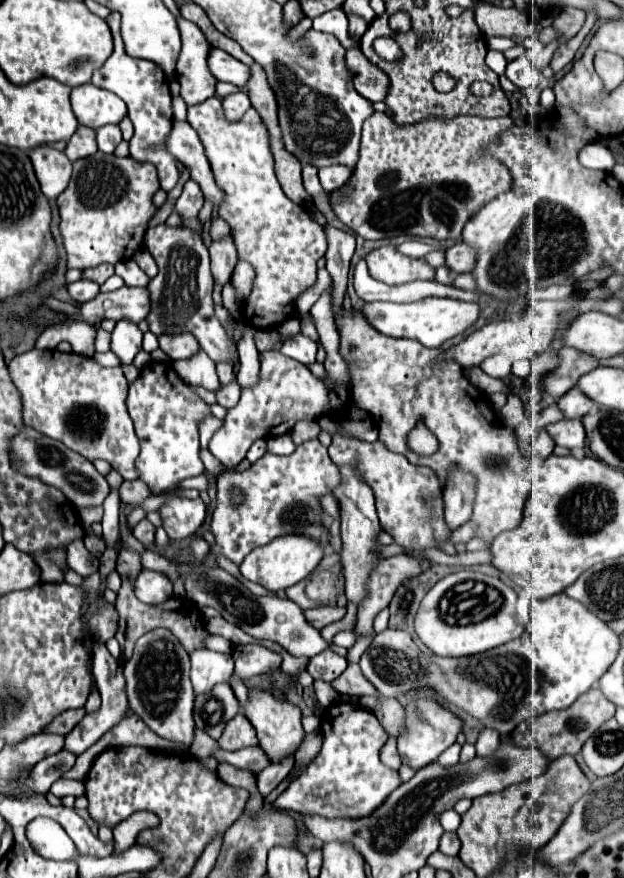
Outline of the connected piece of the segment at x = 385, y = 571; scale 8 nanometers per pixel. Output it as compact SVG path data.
M405 555L379 559L375 563L367 581L367 595L357 609L357 627L355 627L357 635L373 631L373 617L383 607L389 605L397 585L401 583L401 577L405 575L415 577L417 573L419 573L419 565Z

